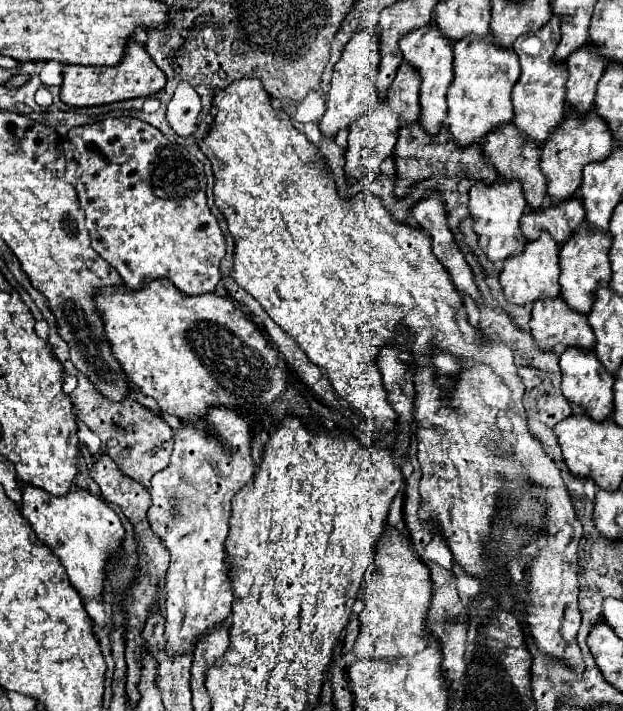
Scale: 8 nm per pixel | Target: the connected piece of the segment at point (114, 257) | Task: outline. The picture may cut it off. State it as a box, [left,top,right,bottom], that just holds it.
[64,118,226,294]

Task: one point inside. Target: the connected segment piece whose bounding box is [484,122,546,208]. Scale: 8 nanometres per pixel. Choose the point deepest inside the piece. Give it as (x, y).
(516, 157)

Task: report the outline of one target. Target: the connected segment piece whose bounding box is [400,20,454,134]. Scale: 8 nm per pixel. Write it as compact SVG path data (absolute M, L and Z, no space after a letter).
M432 20L426 26L420 26L418 30L410 30L410 34L404 34L400 38L400 50L404 54L404 60L408 60L422 76L420 86L420 122L428 130L428 134L436 134L446 118L446 92L450 88L450 82L454 80L454 42L444 36L438 28L438 24Z

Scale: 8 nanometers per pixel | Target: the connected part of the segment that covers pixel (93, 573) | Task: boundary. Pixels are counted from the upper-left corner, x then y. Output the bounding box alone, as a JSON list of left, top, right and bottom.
[20,484,124,600]

